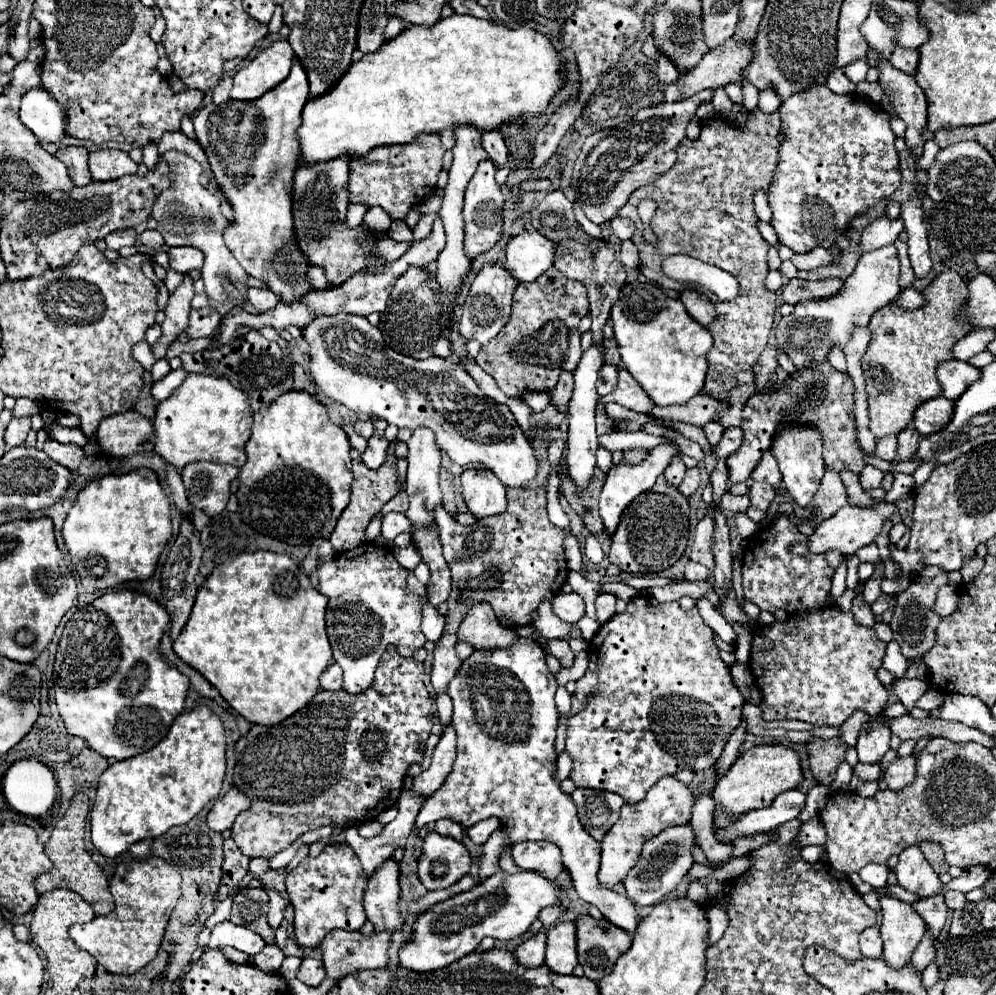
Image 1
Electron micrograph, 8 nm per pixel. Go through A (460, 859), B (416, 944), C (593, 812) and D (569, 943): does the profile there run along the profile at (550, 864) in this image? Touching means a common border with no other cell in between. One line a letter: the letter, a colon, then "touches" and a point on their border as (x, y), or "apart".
A: apart
B: touches (540, 874)
C: apart
D: apart

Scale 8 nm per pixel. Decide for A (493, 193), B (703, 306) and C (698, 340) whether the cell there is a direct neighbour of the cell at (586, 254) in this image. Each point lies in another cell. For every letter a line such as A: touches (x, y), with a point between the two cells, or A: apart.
A: apart
B: apart
C: touches (615, 301)

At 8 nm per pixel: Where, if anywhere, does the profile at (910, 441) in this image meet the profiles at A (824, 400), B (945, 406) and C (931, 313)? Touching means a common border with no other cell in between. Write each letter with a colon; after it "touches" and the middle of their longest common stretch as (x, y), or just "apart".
A: apart
B: touches (917, 430)
C: touches (903, 428)

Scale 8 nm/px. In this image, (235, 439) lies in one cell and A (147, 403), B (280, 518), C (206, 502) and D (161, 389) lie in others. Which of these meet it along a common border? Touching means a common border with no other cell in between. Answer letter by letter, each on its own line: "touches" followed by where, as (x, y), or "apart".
A: touches (156, 410)
B: touches (247, 442)
C: touches (211, 461)
D: touches (175, 389)

